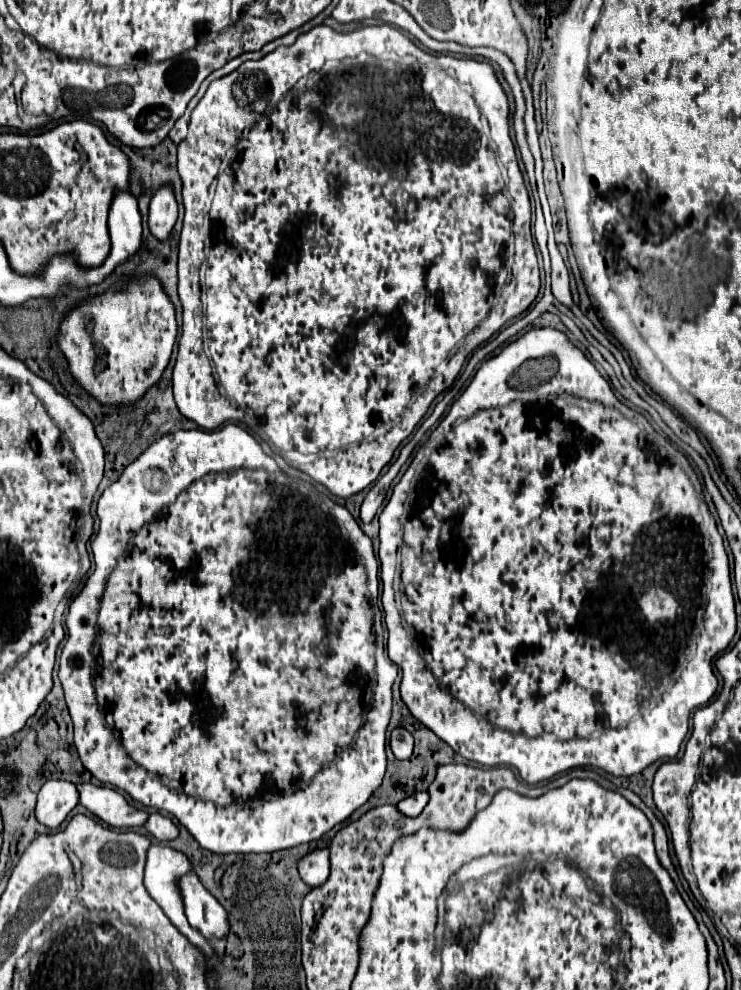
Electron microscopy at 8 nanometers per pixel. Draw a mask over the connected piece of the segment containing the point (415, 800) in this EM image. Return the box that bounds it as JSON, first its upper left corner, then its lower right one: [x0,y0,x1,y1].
[396,792,428,816]

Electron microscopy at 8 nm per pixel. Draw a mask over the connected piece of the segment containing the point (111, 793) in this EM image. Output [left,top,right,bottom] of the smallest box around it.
[78,784,148,828]

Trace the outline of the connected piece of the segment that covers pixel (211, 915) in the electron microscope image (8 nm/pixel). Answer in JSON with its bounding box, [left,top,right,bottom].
[178,872,228,938]

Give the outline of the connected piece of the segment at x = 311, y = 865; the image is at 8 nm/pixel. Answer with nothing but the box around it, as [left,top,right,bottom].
[298,848,330,888]

